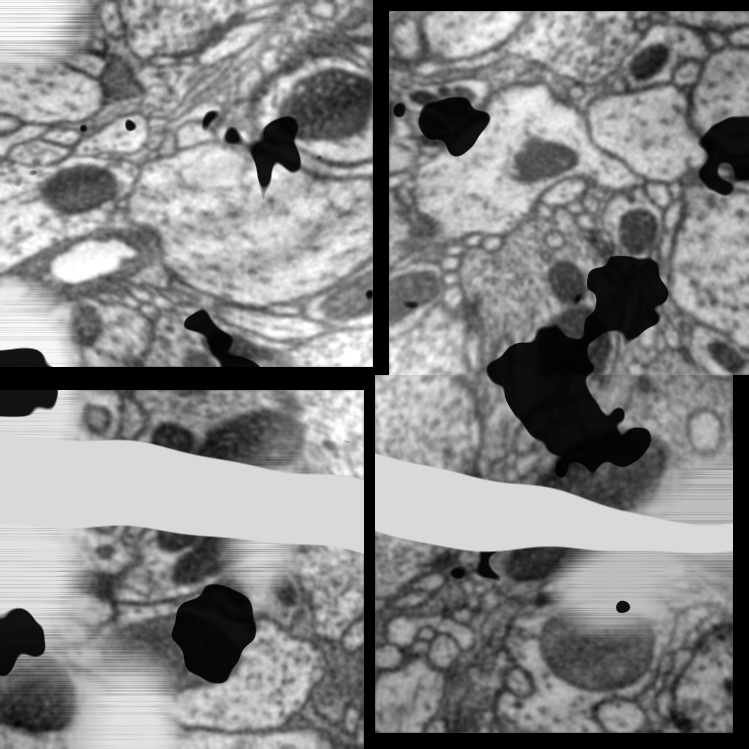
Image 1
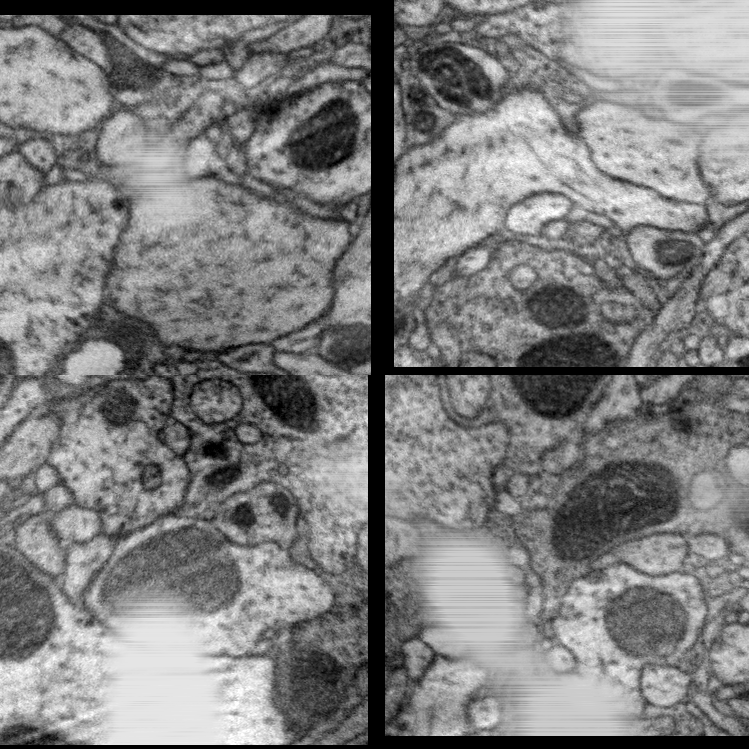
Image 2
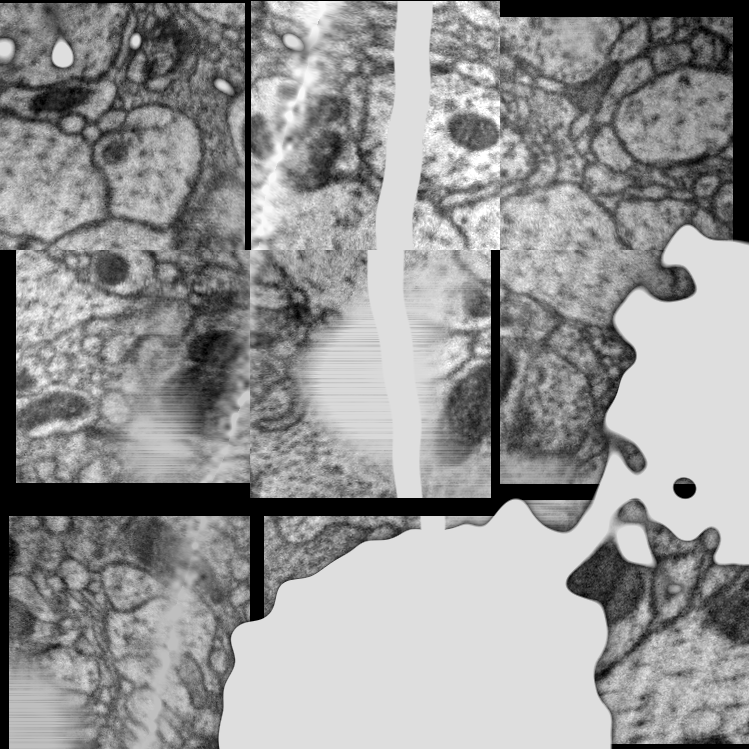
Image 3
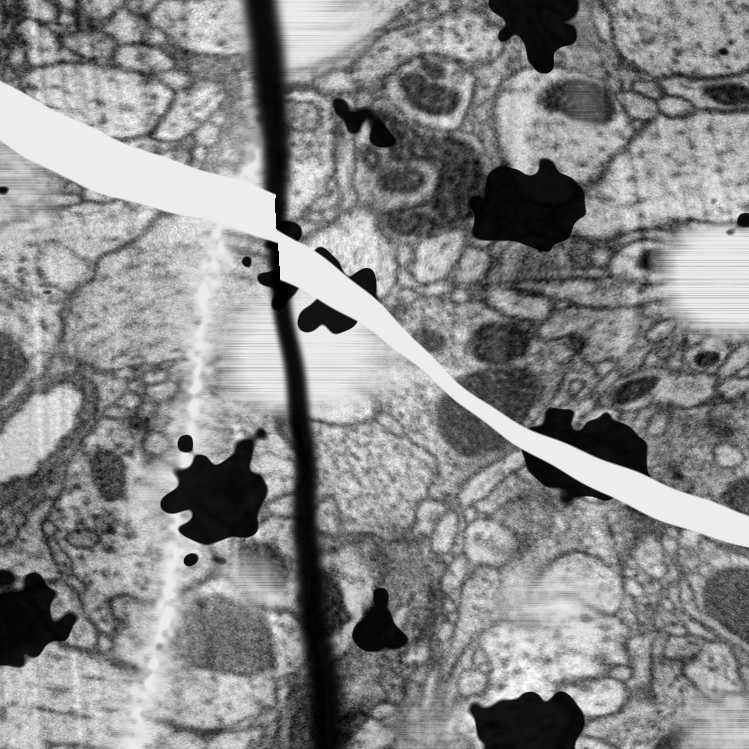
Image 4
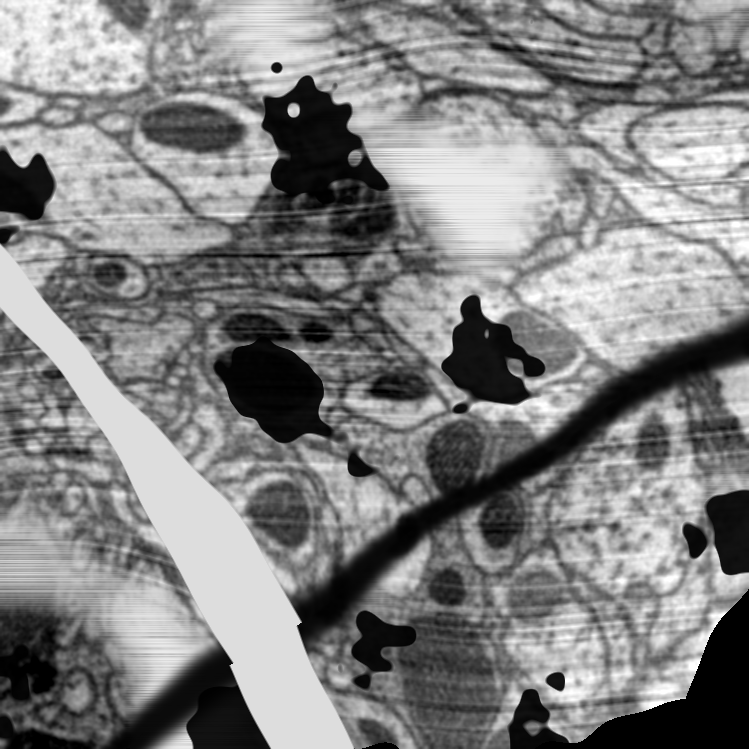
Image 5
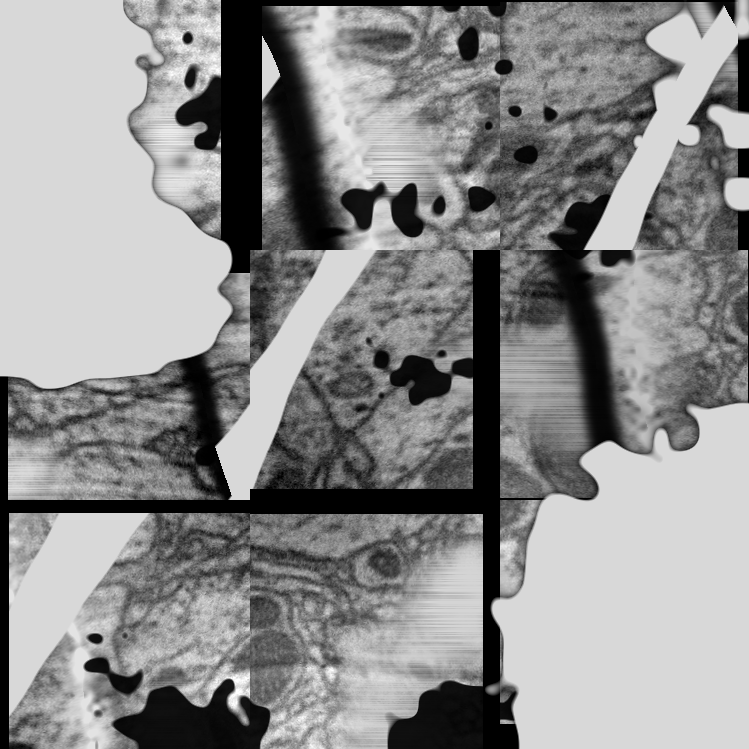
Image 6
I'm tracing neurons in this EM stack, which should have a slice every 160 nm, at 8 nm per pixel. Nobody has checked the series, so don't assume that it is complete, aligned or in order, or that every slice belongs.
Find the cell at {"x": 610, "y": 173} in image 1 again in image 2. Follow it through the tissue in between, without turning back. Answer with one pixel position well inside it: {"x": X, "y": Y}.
{"x": 442, "y": 198}

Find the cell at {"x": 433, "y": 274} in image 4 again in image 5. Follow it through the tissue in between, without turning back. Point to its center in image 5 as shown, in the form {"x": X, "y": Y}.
{"x": 330, "y": 275}

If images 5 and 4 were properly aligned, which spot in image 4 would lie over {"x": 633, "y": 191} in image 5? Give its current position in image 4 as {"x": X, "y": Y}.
{"x": 192, "y": 152}

